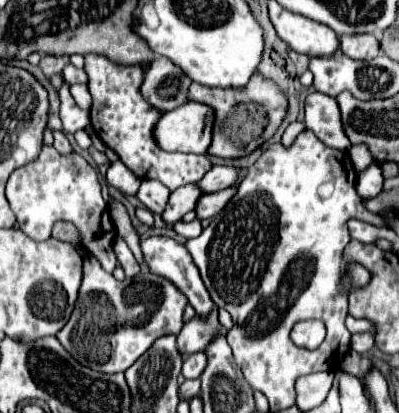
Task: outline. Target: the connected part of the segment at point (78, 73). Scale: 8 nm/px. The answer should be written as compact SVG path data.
M67 65L67 67L63 69L63 75L65 75L65 81L67 81L69 85L73 85L73 83L87 83L85 71L83 71L83 69L75 69L73 65Z

